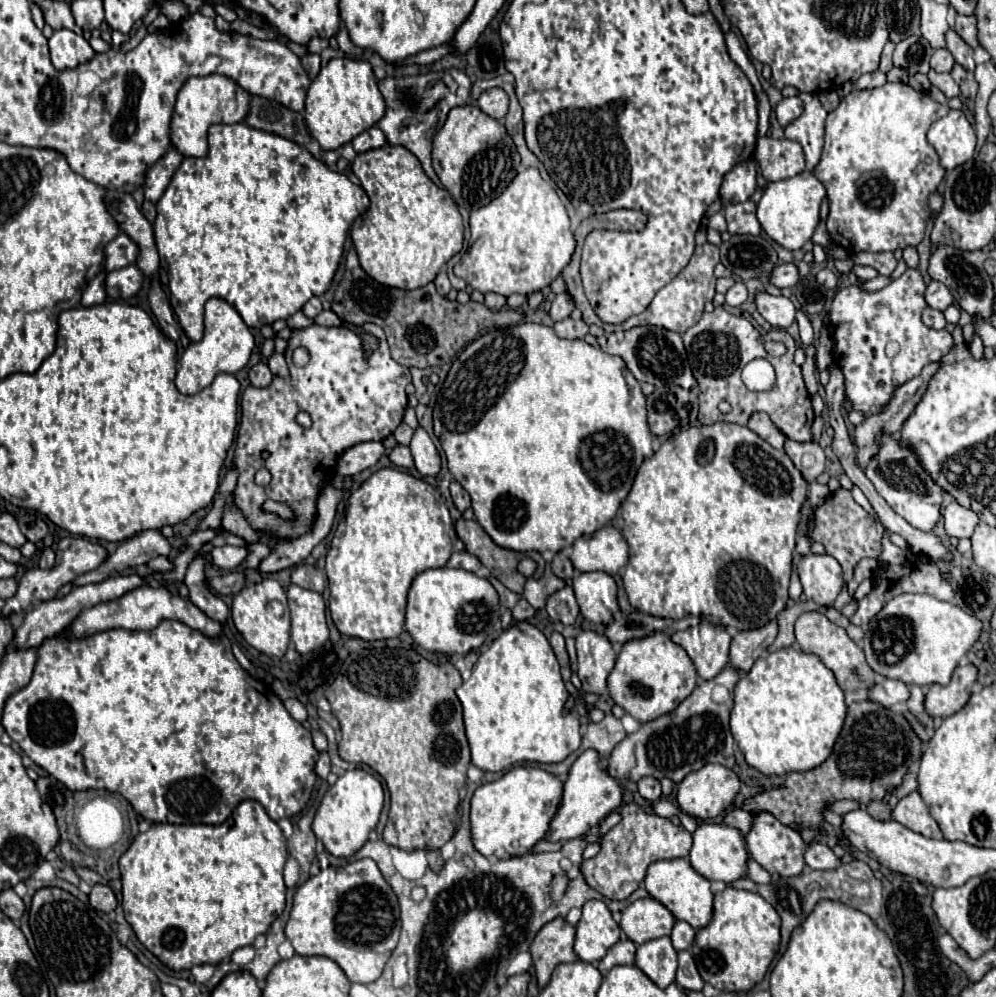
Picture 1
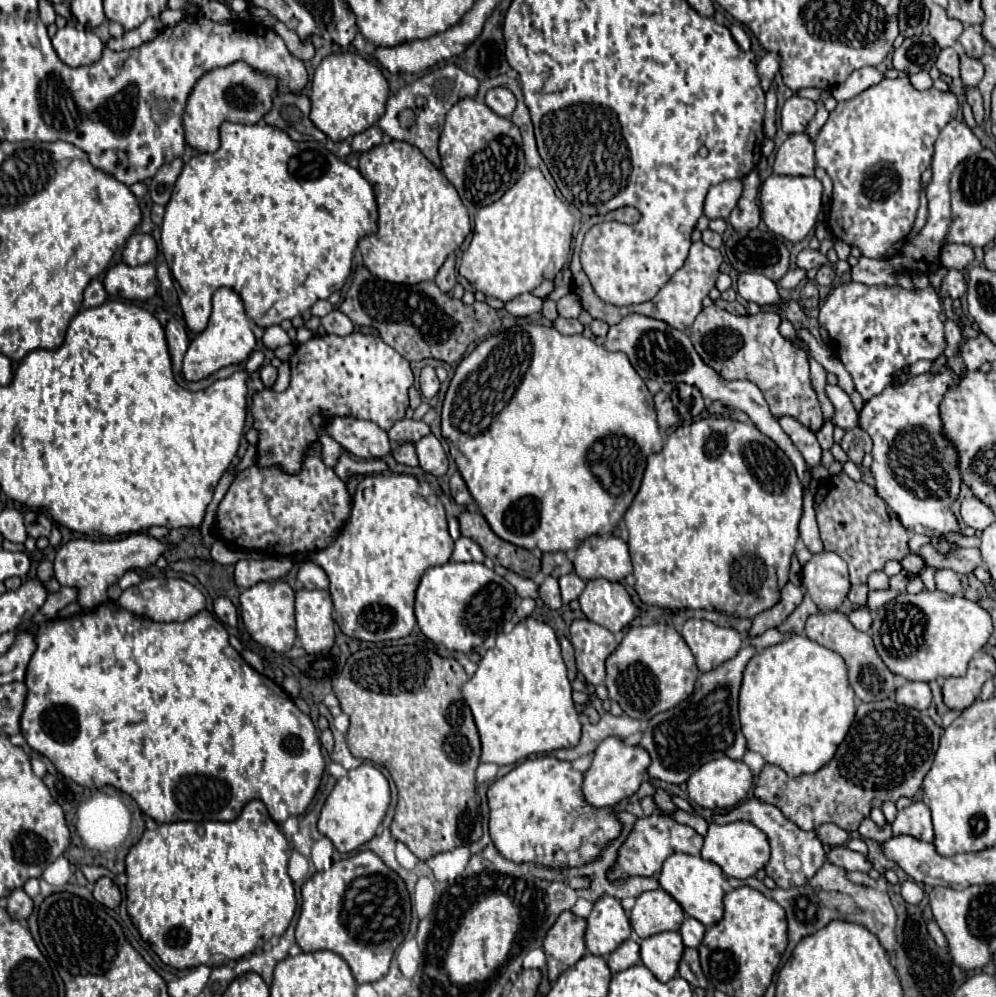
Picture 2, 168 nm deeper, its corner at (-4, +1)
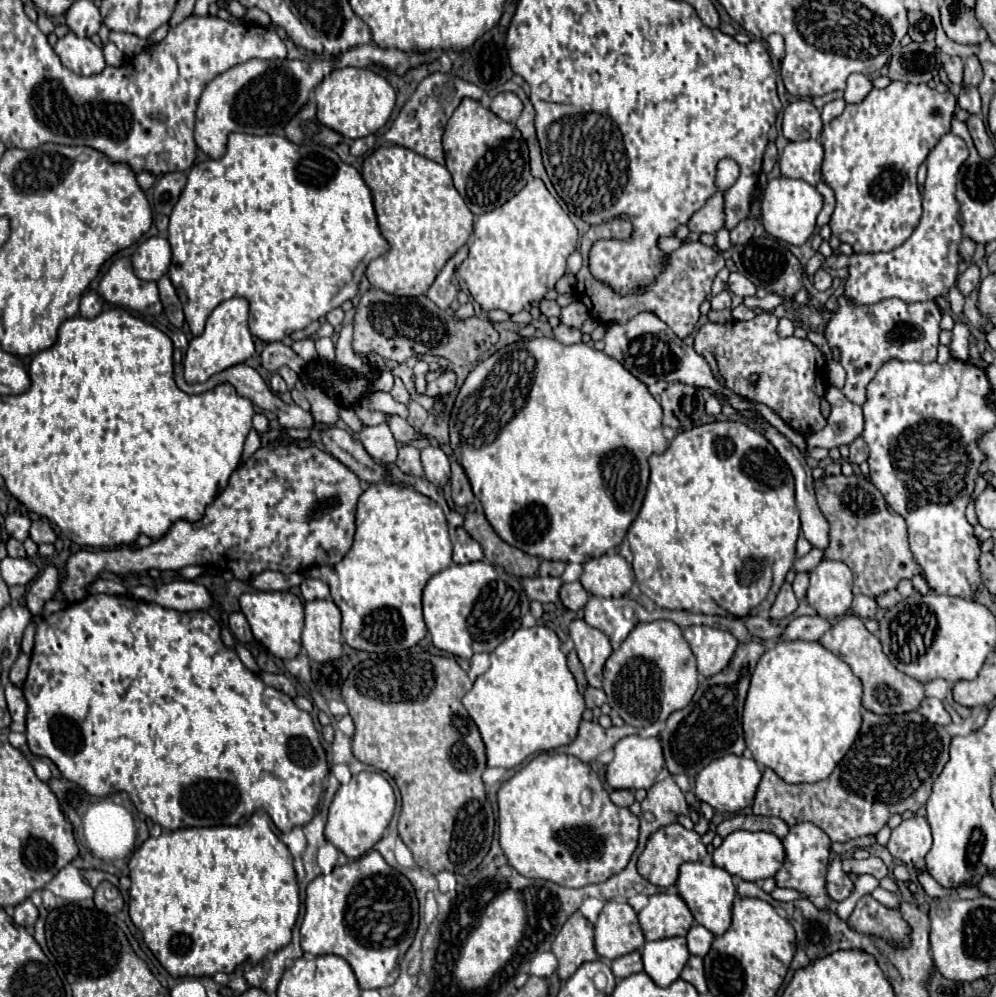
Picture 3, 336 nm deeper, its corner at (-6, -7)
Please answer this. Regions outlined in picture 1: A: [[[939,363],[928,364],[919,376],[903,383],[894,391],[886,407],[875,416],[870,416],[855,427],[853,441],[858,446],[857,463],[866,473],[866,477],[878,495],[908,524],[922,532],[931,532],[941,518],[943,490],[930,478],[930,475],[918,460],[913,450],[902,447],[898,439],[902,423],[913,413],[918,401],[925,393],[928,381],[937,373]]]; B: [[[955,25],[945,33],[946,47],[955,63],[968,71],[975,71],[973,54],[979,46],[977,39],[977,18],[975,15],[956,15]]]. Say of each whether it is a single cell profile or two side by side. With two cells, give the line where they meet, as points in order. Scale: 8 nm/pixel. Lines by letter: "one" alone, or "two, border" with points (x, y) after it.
A: two, border (897, 440), (885, 435), (881, 439), (878, 451), (869, 460), (864, 469)
B: two, border (953, 27), (958, 35), (973, 49)

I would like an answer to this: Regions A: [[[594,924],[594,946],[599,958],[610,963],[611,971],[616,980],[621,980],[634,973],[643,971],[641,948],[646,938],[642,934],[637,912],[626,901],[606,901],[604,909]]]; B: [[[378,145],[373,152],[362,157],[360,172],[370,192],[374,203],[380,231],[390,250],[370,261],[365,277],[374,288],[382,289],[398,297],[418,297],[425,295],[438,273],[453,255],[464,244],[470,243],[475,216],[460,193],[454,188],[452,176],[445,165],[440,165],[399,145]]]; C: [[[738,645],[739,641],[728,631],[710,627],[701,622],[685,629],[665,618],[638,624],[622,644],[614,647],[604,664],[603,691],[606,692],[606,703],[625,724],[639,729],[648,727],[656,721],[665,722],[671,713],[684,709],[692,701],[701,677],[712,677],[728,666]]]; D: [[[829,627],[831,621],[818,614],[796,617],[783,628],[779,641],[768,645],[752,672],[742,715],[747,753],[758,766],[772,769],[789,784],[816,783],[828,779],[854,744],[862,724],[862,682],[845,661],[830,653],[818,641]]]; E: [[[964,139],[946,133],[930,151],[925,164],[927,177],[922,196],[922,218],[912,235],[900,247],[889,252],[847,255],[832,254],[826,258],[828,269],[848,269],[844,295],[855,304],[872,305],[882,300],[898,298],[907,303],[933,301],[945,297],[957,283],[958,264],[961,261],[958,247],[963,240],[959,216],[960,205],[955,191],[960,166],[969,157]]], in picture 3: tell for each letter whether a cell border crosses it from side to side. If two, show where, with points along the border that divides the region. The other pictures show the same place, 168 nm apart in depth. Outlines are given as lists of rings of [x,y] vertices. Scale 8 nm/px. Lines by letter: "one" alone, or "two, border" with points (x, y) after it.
A: two, border (639, 951), (632, 950), (609, 962)
B: one
C: two, border (683, 629), (682, 636), (695, 658), (696, 670), (700, 677)
D: two, border (779, 641), (787, 639), (817, 641)
E: one

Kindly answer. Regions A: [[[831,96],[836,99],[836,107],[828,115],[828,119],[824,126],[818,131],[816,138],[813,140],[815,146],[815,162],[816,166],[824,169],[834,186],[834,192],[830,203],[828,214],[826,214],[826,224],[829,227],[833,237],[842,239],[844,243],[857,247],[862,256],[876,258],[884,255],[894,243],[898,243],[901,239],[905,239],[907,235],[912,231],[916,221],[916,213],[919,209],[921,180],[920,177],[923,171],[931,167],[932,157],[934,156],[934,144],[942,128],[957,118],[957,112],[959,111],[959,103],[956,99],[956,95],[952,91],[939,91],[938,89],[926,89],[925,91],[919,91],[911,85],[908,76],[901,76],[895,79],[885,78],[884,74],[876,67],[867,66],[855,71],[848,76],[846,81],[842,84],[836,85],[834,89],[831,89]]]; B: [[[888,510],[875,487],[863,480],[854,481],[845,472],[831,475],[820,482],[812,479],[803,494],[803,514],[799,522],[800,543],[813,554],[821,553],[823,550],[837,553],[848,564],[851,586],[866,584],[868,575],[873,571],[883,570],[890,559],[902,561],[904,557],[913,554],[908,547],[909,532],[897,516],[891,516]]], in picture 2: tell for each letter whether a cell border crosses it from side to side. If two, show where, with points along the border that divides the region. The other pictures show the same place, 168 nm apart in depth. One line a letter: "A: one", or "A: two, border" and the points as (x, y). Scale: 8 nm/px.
A: two, border (885, 78), (862, 90), (852, 98), (837, 102)
B: two, border (817, 482), (813, 494), (813, 510), (819, 537), (824, 549)

